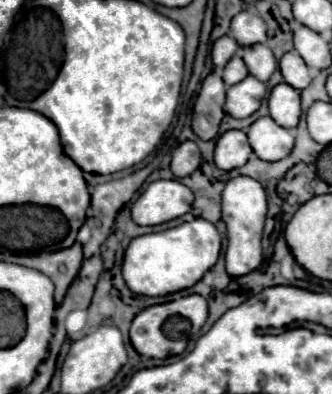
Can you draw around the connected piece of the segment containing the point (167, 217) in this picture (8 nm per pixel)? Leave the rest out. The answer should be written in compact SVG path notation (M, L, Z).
M154 181L132 205L132 219L138 225L160 225L190 211L192 191L180 181Z

